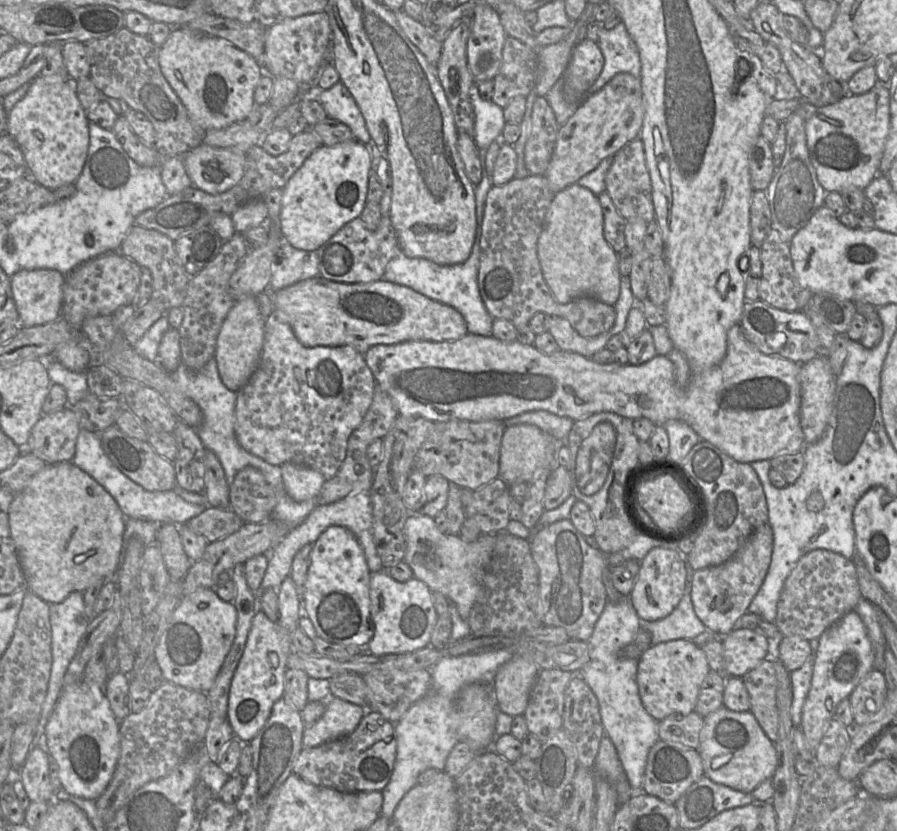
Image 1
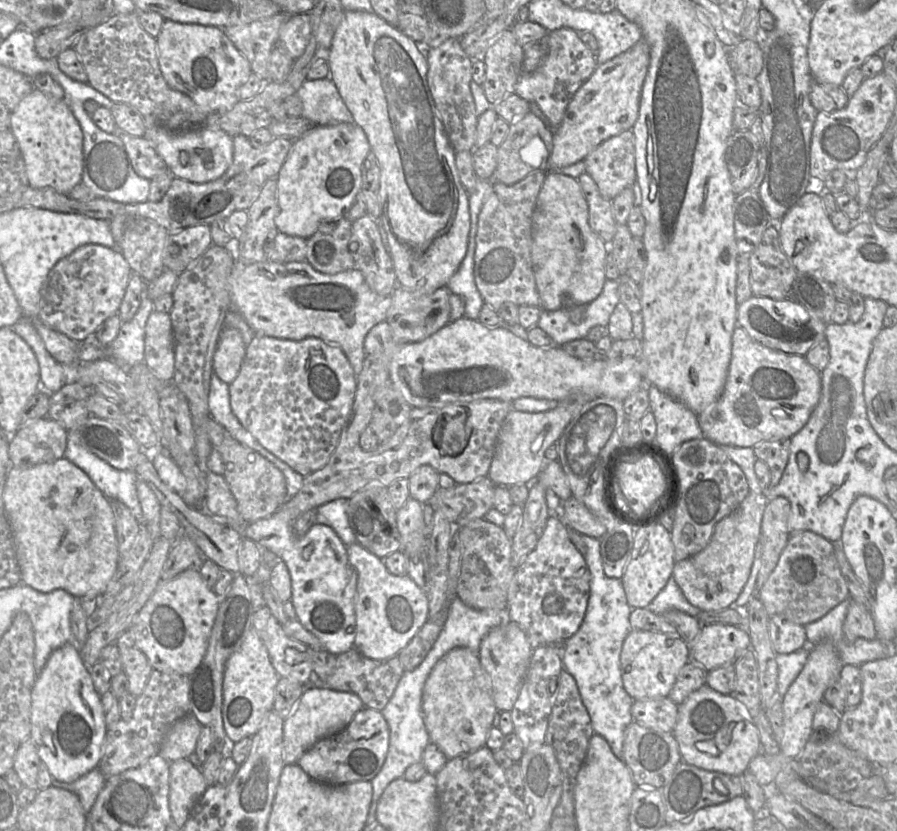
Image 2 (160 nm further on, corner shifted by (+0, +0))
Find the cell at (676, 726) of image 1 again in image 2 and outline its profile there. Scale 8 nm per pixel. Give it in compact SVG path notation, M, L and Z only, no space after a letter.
M668 697L635 700L631 707L633 720L640 726L672 733L678 716L678 705Z

